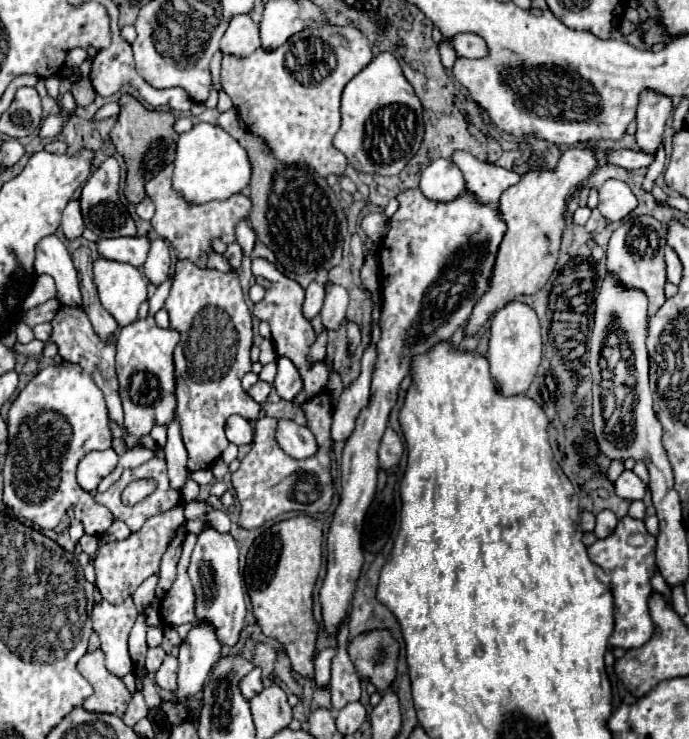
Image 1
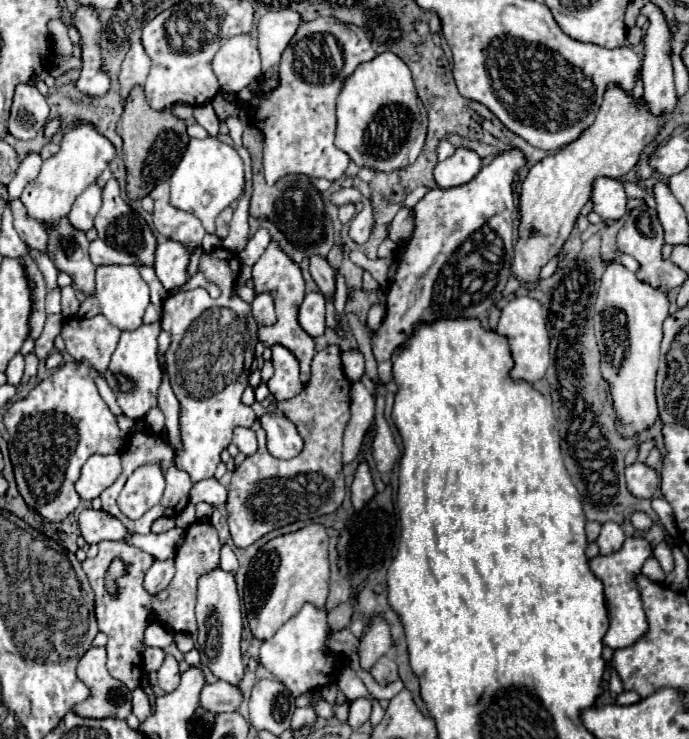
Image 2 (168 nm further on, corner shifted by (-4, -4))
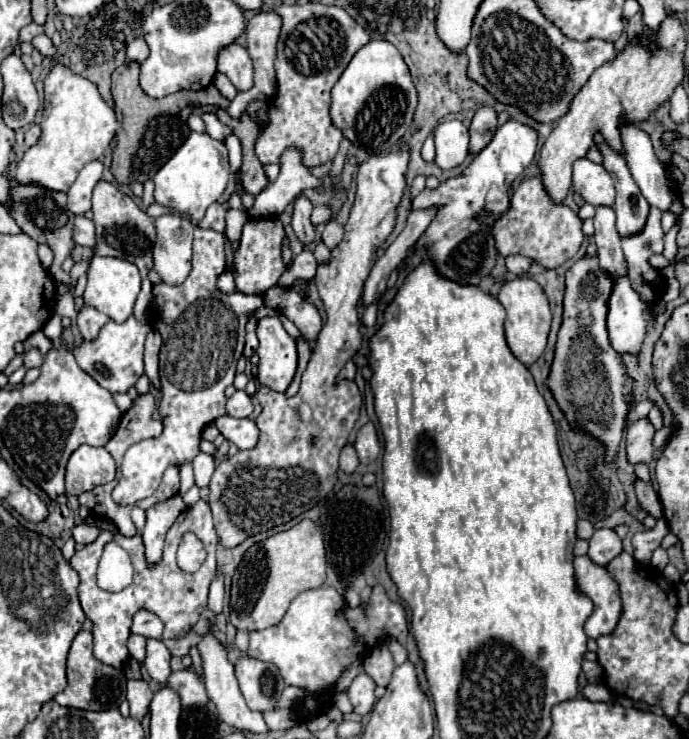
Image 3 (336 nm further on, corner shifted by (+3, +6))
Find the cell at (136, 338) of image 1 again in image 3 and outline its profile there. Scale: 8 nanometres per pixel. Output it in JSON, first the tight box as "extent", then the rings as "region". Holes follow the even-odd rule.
{"extent":[43,314,151,394],"region":[[[53,314],[51,320],[43,328],[43,334],[53,342],[55,348],[65,348],[65,350],[73,352],[81,370],[85,370],[89,376],[93,376],[103,388],[117,394],[117,392],[127,392],[131,386],[135,386],[137,378],[143,374],[143,344],[145,344],[145,336],[149,330],[151,330],[151,326],[137,322],[133,316],[127,318],[123,324],[109,320],[101,328],[101,332],[95,340],[89,340],[89,342],[83,340],[83,344],[79,344],[79,346],[65,346],[63,338],[61,338],[61,332],[63,332],[61,316]]]}

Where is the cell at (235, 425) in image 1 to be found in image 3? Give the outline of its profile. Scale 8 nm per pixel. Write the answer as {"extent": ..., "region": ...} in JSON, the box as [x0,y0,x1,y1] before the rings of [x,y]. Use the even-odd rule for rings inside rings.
{"extent":[215,416,259,450],"region":[[[221,416],[221,418],[215,420],[215,426],[239,450],[247,450],[247,448],[253,448],[257,444],[259,430],[257,430],[257,424],[249,418],[237,420],[237,418],[231,418],[231,416]]]}

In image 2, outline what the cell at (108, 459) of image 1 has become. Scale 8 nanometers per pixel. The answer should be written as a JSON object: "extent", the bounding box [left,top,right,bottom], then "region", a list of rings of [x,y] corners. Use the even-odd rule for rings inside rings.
{"extent":[76,454,122,500],"region":[[[94,454],[86,460],[82,466],[82,474],[76,482],[76,492],[82,500],[92,500],[102,494],[108,486],[114,484],[114,480],[122,474],[120,454]]]}

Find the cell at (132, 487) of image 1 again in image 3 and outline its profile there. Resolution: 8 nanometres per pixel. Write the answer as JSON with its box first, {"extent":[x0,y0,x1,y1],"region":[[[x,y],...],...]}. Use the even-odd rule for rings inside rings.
{"extent":[113,230,263,506],"region":[[[195,230],[193,240],[193,270],[187,276],[187,280],[179,286],[169,284],[155,284],[153,286],[153,298],[151,298],[151,324],[159,334],[163,336],[163,348],[161,356],[167,356],[163,364],[159,364],[159,378],[161,378],[161,402],[159,402],[159,414],[163,418],[163,432],[157,438],[147,438],[137,444],[133,444],[121,462],[121,480],[113,488],[113,500],[121,506],[135,504],[147,496],[151,496],[169,464],[183,464],[193,462],[193,458],[199,454],[199,440],[201,432],[207,424],[217,420],[225,414],[225,388],[233,384],[237,360],[243,352],[245,342],[245,324],[247,316],[263,306],[263,296],[259,294],[221,294],[215,288],[215,282],[219,274],[225,270],[225,236],[215,230]]]}

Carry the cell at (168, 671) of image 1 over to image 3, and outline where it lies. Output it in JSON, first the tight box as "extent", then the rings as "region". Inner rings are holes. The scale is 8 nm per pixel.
{"extent":[143,638,171,684],"region":[[[149,638],[147,640],[147,656],[145,656],[143,666],[147,668],[149,676],[153,680],[157,680],[159,684],[165,684],[167,678],[169,678],[169,674],[171,674],[169,660],[171,660],[171,654],[169,654],[167,646],[163,644],[163,640]]]}

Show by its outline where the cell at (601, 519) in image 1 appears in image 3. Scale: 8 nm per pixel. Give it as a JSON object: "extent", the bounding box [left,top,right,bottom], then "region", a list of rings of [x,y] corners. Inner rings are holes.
{"extent":[587,528,623,566],"region":[[[603,528],[603,530],[595,530],[595,534],[591,536],[587,556],[589,556],[595,564],[605,566],[605,564],[609,564],[615,556],[619,556],[621,552],[623,552],[623,548],[621,548],[619,536],[617,536],[613,530]]]}

